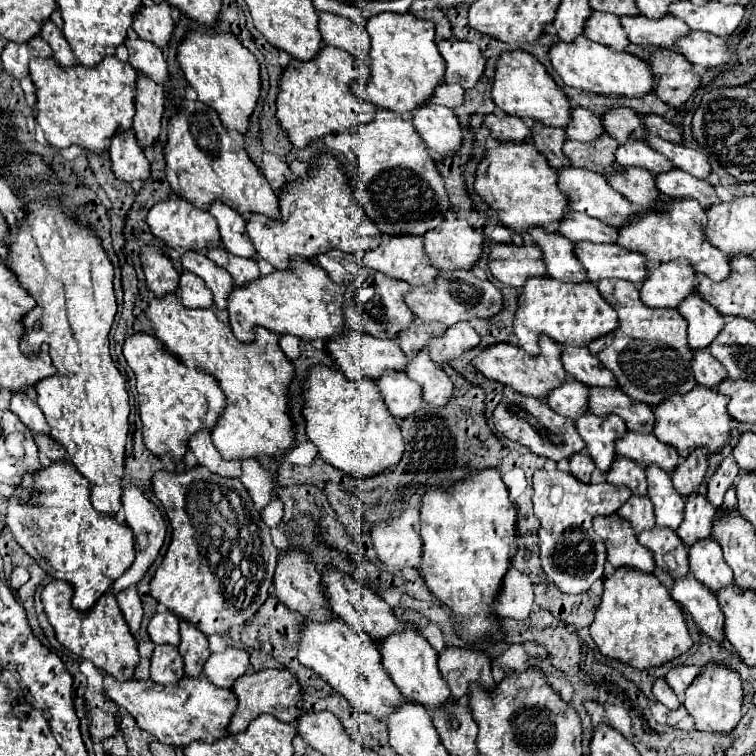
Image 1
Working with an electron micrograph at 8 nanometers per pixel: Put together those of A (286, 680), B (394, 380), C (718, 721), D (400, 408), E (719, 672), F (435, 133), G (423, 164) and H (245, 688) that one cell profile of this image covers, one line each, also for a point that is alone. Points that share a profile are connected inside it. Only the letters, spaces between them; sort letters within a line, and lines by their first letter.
A H
B D
C E
F
G

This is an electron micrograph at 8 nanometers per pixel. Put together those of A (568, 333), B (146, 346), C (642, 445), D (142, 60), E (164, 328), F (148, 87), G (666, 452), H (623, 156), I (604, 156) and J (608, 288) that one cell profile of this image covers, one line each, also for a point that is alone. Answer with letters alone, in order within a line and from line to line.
A
B
C G
D
E
F
H
I
J

